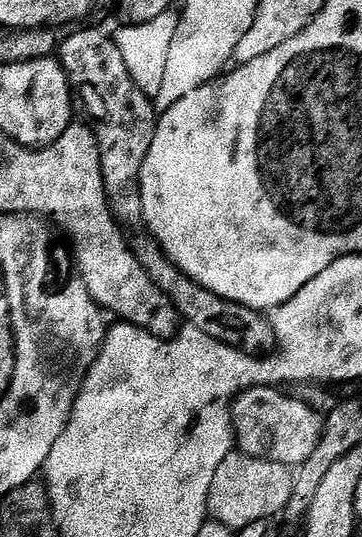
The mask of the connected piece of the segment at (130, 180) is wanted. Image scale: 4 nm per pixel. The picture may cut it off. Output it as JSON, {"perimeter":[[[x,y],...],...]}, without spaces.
{"perimeter":[[[79,30],[76,34],[69,35],[64,42],[62,39],[58,43],[57,57],[63,66],[63,71],[67,74],[78,105],[80,102],[84,112],[91,117],[89,122],[94,129],[95,139],[101,152],[101,176],[105,180],[107,203],[115,221],[126,231],[127,247],[133,252],[137,264],[141,264],[141,268],[145,268],[149,280],[153,280],[153,284],[157,284],[157,288],[161,288],[161,292],[165,292],[165,296],[169,296],[169,300],[175,306],[180,319],[186,325],[201,328],[201,332],[205,332],[205,336],[213,336],[213,340],[217,340],[234,350],[240,350],[243,354],[266,355],[272,349],[275,340],[275,333],[271,328],[270,321],[260,311],[237,304],[233,300],[225,300],[221,296],[209,292],[201,284],[197,284],[167,257],[166,252],[159,247],[159,243],[151,237],[150,233],[143,231],[145,223],[141,208],[139,177],[141,176],[141,168],[145,164],[145,156],[149,156],[149,148],[153,144],[157,111],[154,101],[147,97],[130,76],[129,69],[125,66],[124,57],[121,56],[121,51],[117,48],[114,37],[107,35],[106,38],[99,30]]]}

